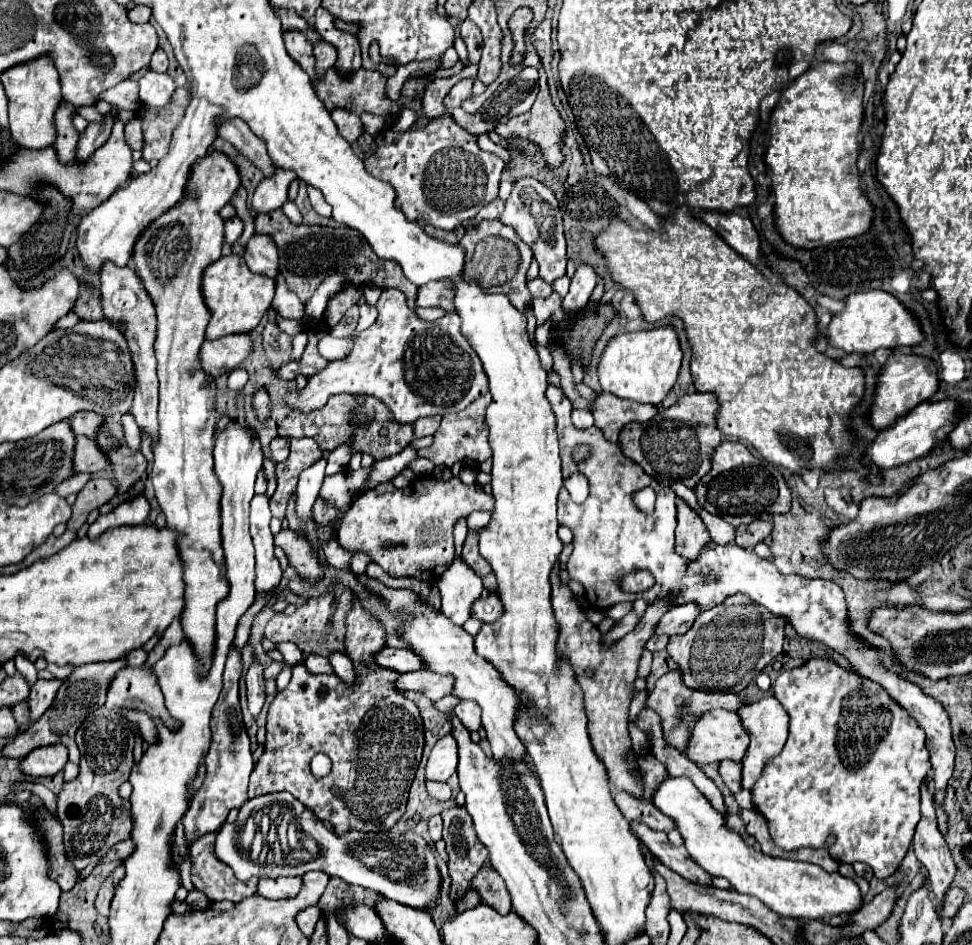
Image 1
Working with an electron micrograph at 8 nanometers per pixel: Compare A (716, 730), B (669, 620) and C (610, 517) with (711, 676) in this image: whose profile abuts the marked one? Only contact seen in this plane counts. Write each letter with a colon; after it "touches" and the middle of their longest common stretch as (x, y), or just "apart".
A: apart
B: touches (689, 628)
C: touches (766, 610)

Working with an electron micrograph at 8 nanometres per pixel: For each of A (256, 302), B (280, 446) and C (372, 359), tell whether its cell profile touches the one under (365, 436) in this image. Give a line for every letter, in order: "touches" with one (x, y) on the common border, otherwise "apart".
A: apart
B: touches (284, 437)
C: touches (355, 393)

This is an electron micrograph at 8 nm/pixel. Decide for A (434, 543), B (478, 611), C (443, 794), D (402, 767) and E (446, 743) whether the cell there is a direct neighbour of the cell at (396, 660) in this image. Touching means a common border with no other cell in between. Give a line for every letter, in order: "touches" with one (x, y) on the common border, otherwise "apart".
A: apart
B: apart
C: apart
D: touches (381, 666)
E: apart

